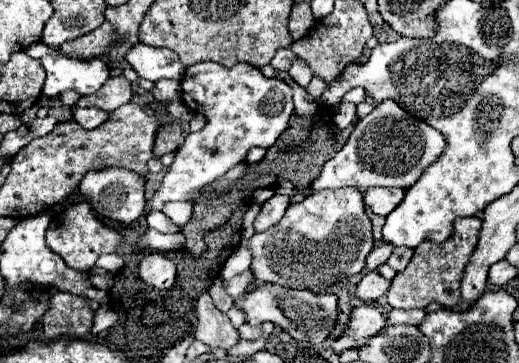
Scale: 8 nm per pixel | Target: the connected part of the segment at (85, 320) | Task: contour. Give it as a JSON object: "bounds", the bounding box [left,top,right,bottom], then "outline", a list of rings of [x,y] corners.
{"bounds":[41,292,93,340],"outline":[[[53,292],[41,322],[47,340],[57,336],[85,336],[91,330],[93,310],[81,296],[69,292]]]}

